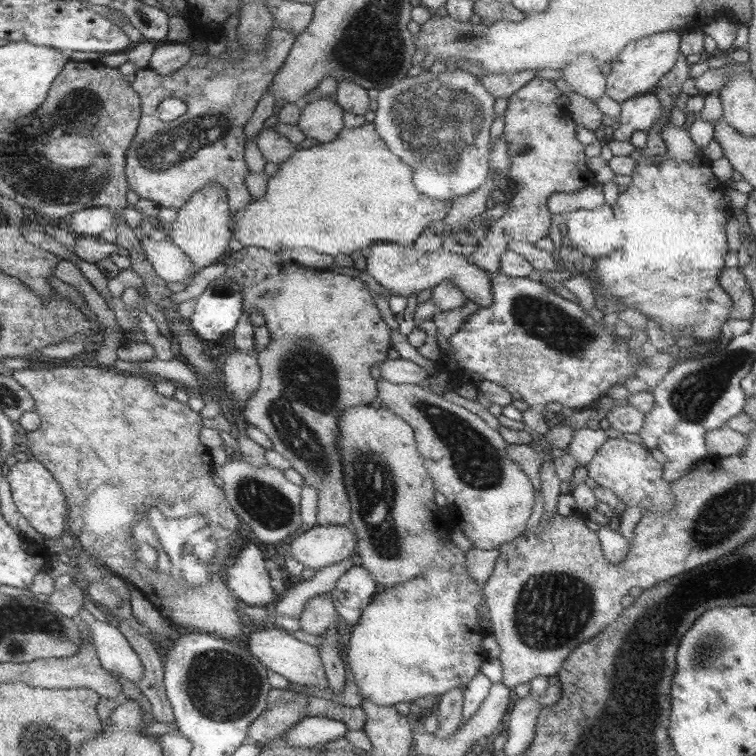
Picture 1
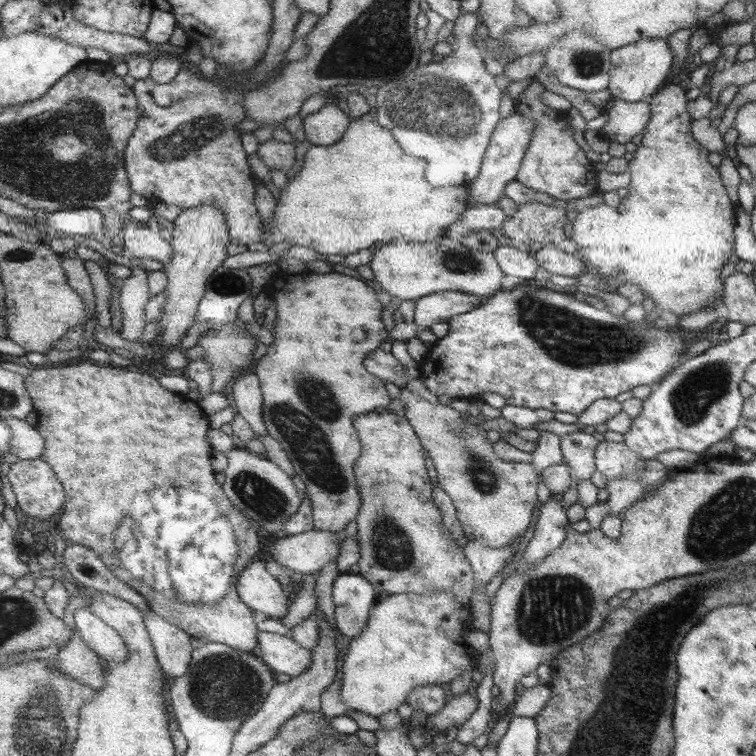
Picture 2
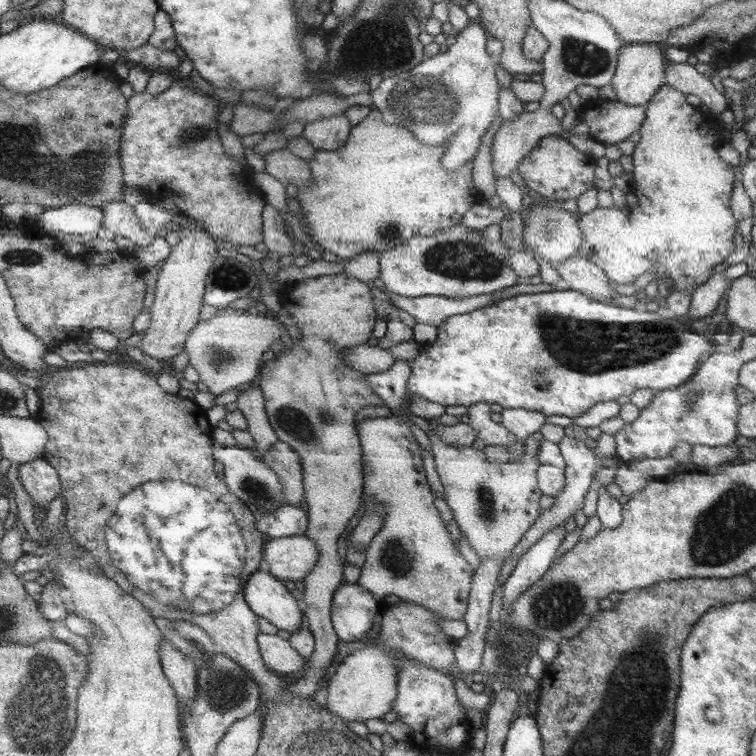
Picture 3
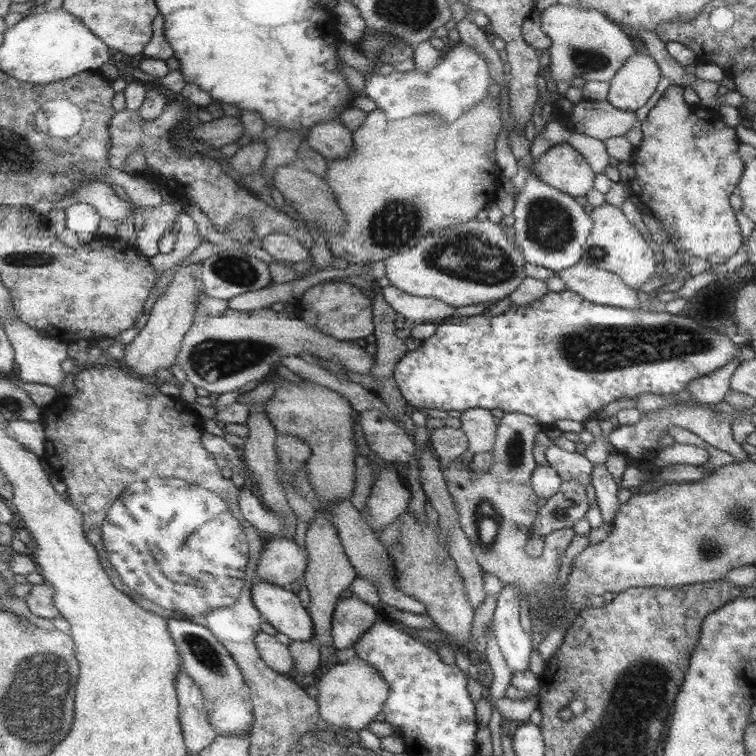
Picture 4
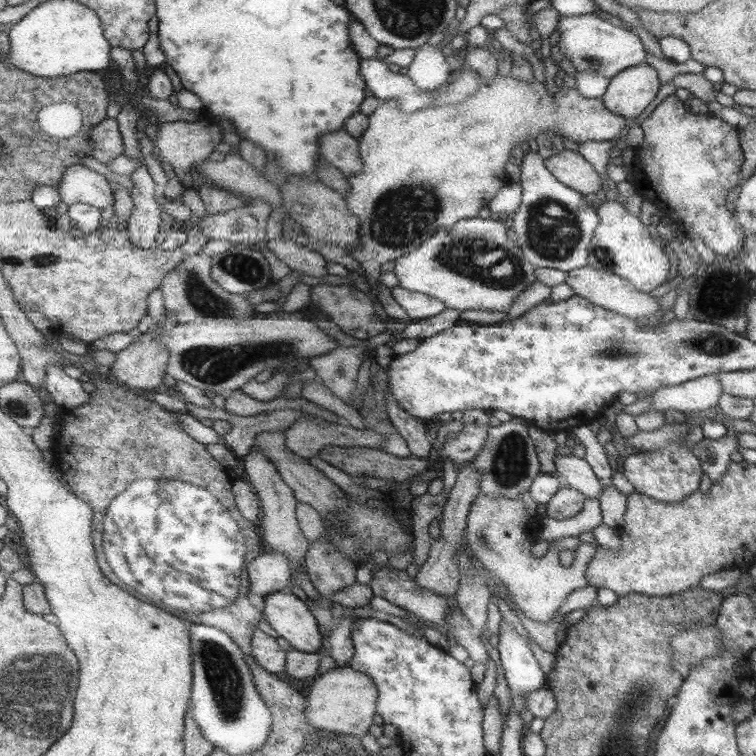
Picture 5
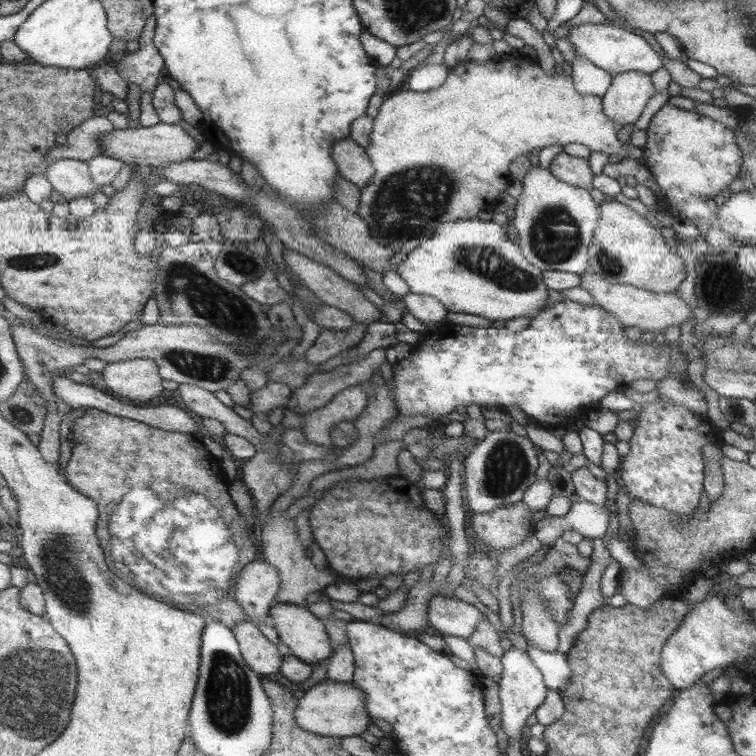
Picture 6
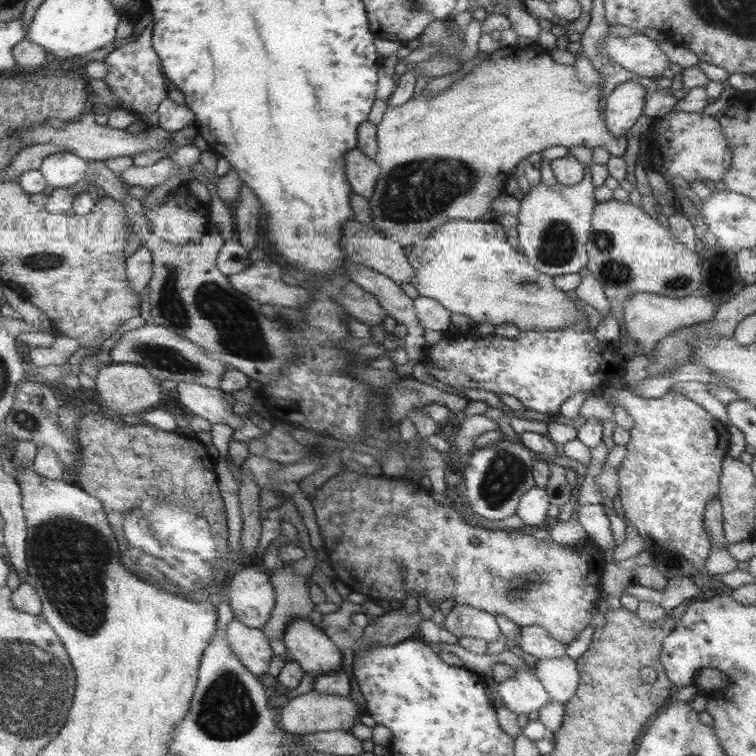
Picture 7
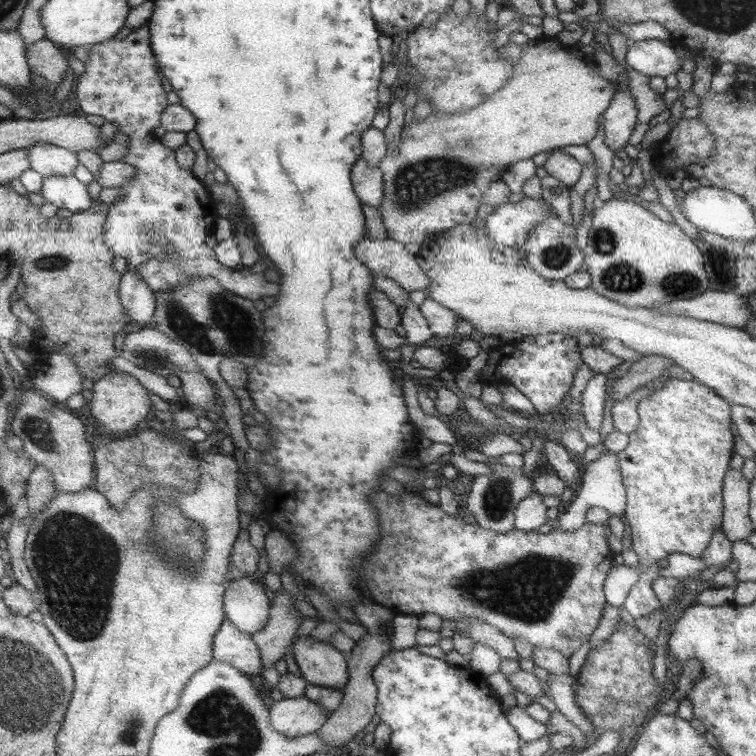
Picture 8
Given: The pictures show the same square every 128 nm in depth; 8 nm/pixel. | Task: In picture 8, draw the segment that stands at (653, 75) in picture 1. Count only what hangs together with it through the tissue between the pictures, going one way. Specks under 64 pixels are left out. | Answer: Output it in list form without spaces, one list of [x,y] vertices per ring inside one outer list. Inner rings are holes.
[[[618,88],[612,104],[604,111],[604,130],[606,144],[616,154],[622,153],[632,131],[635,129],[638,109],[631,90]]]

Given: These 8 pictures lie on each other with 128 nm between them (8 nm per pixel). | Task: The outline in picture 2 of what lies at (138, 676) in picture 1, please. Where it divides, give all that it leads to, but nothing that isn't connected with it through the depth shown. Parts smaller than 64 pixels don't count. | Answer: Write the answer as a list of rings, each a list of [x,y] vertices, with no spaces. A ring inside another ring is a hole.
[[[85,604],[76,612],[76,624],[80,626],[84,642],[100,657],[123,662],[129,655],[124,639]]]

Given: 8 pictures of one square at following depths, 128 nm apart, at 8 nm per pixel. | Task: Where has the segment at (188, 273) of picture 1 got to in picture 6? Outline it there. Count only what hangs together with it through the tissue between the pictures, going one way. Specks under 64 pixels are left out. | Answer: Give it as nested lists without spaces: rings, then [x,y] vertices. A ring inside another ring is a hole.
[[[65,158],[52,164],[47,175],[55,190],[70,202],[77,198],[92,198],[100,190],[90,174],[87,161]]]

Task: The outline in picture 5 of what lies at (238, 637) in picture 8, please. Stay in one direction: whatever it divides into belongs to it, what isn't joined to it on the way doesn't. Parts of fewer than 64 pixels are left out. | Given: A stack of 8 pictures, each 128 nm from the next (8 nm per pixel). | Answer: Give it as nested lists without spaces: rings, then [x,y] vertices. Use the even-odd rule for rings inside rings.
[[[260,629],[253,634],[253,655],[257,663],[268,672],[276,675],[277,672],[287,670],[287,652],[280,649],[274,637]]]

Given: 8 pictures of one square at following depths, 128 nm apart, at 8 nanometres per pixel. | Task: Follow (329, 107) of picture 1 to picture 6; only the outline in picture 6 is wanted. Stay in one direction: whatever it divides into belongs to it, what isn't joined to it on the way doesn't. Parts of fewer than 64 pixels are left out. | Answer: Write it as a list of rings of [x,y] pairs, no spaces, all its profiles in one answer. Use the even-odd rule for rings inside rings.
[[[340,139],[333,144],[332,157],[336,161],[338,172],[362,190],[376,174],[369,153],[365,148],[352,140]]]

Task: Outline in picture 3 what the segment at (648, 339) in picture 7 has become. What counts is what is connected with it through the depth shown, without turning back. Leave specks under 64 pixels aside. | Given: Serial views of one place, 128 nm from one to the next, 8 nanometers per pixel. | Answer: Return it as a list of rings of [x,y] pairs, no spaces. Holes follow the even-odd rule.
[[[581,254],[572,255],[561,263],[552,263],[556,272],[568,283],[568,289],[594,300],[611,303],[618,293],[611,288],[610,278]]]

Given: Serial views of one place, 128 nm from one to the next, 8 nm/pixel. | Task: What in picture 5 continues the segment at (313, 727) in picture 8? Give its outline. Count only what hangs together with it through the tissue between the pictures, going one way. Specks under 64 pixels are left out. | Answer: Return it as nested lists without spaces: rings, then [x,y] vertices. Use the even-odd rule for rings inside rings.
[[[350,666],[335,667],[321,676],[316,676],[307,696],[305,715],[317,729],[360,736],[369,732],[377,713],[379,692],[374,680],[366,673]]]

